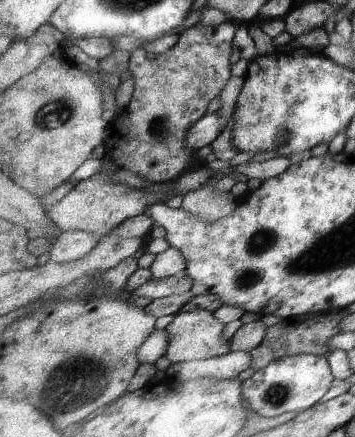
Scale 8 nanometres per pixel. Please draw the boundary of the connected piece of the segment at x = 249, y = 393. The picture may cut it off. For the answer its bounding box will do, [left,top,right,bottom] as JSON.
[243,354,336,418]

